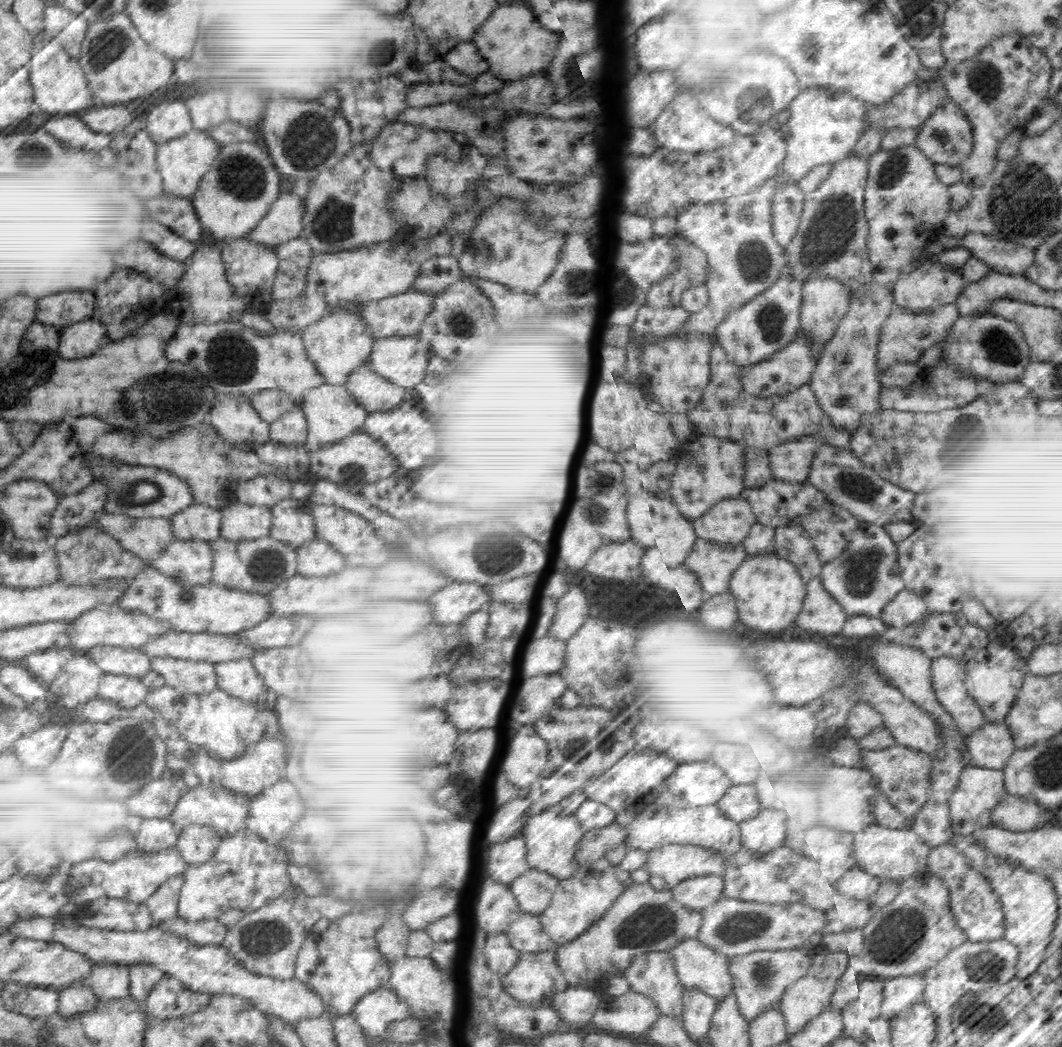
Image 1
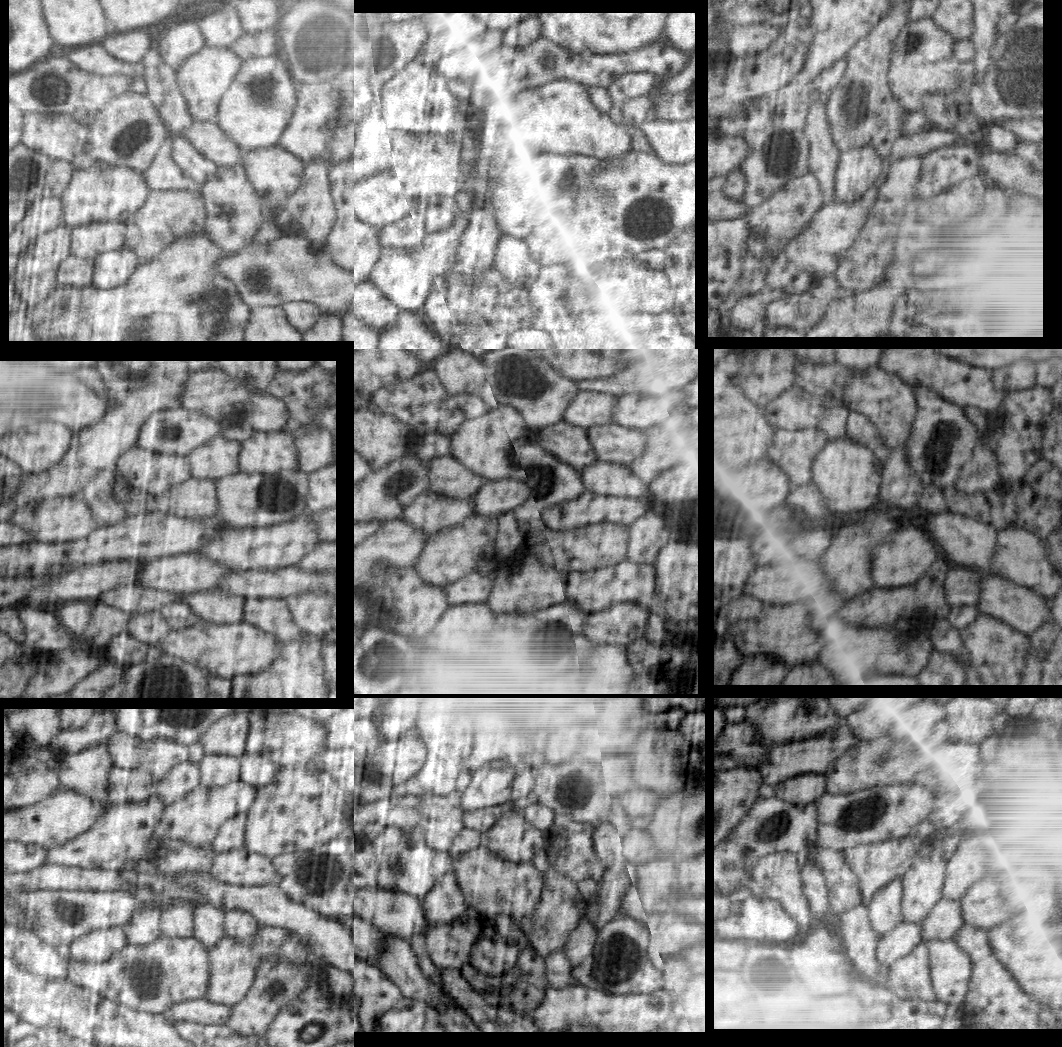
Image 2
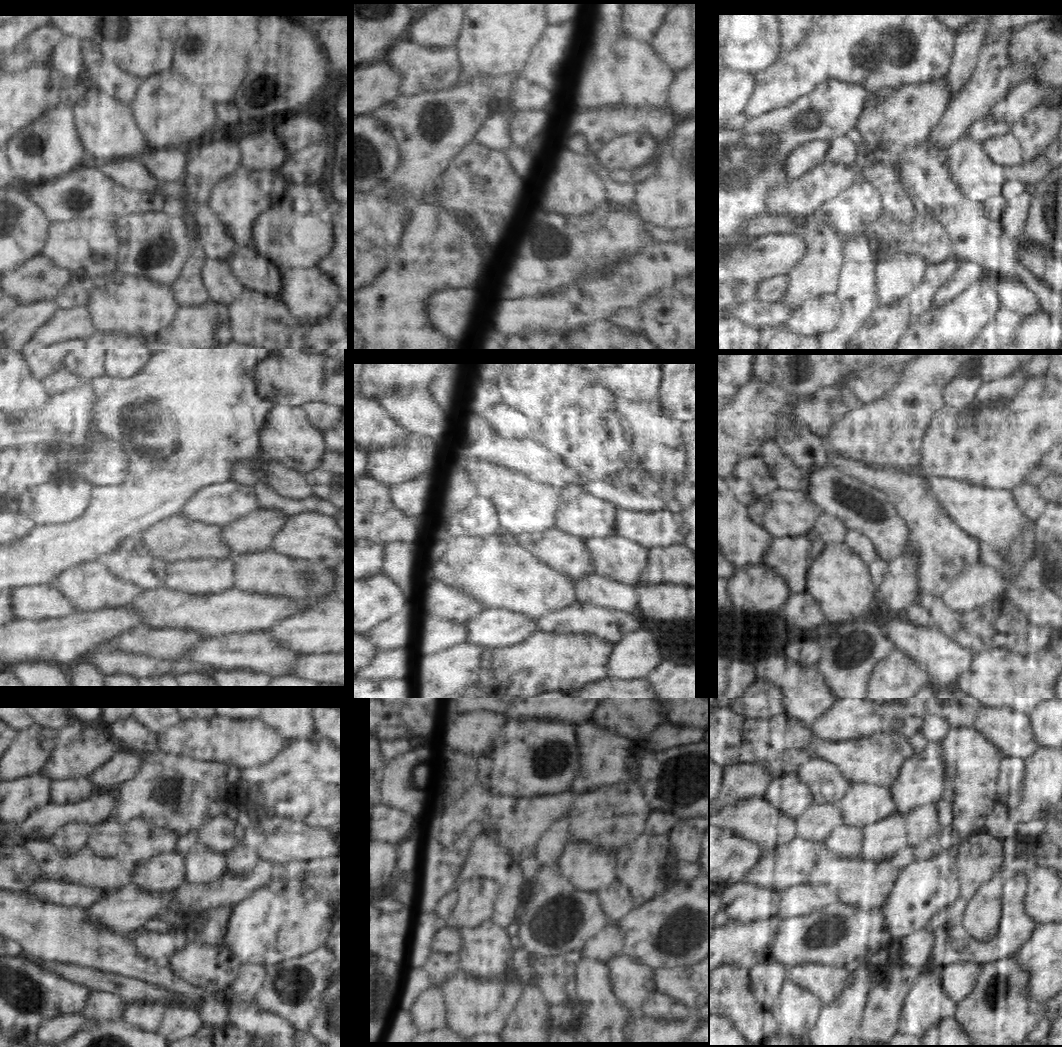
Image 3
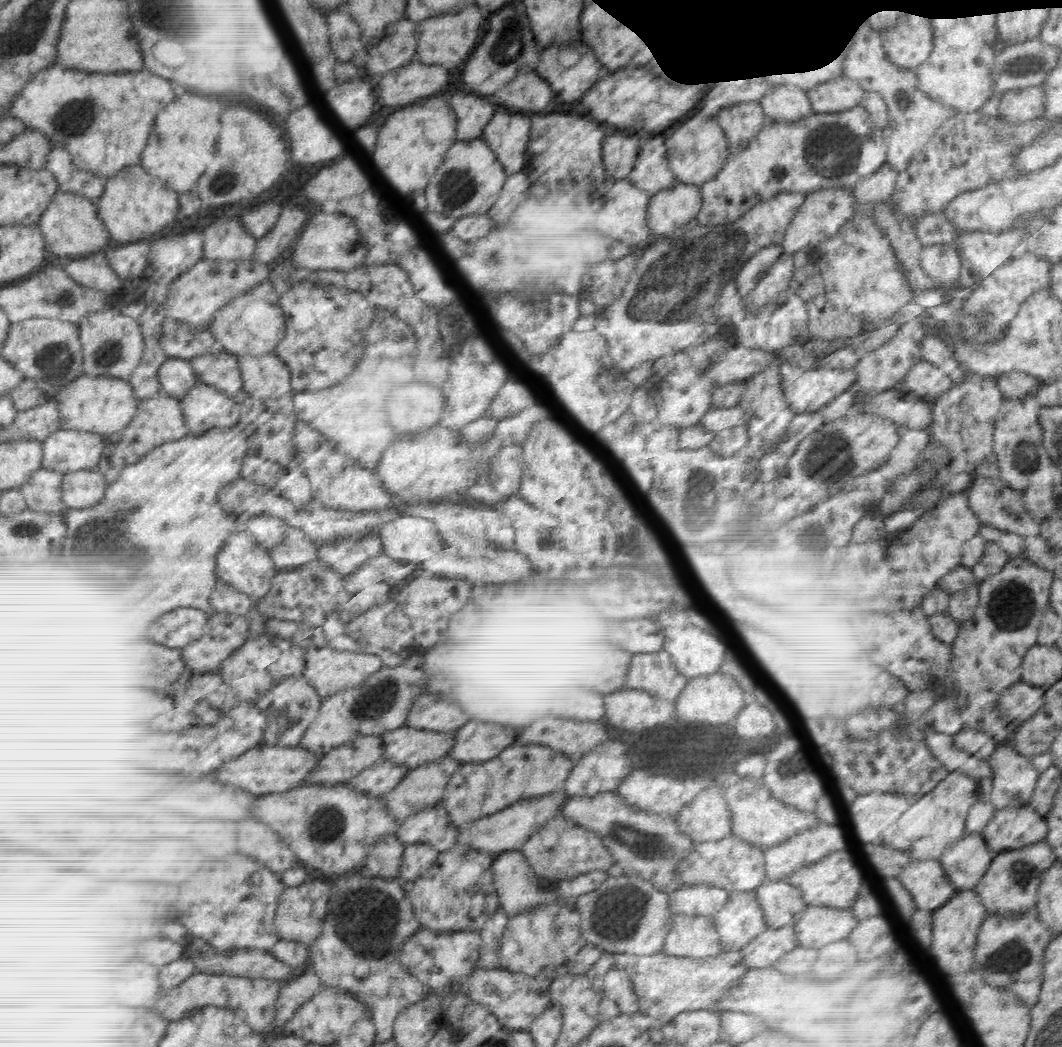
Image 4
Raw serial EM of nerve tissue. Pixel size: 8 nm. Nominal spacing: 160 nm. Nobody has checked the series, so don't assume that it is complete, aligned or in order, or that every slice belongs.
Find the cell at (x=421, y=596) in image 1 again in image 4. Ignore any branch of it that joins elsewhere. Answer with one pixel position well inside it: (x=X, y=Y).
(x=429, y=713)

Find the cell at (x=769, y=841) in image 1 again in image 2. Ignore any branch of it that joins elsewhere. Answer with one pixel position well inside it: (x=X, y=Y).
(x=872, y=720)

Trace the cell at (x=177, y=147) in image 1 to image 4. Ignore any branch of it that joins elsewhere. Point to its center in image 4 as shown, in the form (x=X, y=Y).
(x=195, y=295)

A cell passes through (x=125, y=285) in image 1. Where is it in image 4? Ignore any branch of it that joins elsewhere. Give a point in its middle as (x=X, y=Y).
(x=159, y=420)

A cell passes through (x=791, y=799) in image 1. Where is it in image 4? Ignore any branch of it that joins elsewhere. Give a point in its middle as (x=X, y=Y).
(x=817, y=926)

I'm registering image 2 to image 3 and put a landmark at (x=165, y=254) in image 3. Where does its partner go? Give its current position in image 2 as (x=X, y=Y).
(x=145, y=139)

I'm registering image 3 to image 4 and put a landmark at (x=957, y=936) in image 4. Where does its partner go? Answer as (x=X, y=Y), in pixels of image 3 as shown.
(x=1057, y=791)

